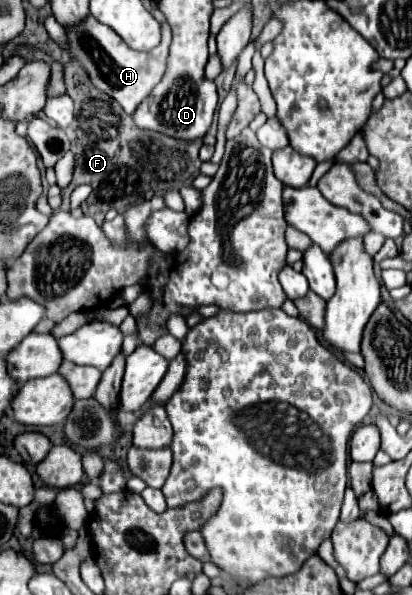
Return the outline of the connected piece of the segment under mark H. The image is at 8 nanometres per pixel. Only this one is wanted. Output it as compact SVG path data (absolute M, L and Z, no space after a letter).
M88 16L82 24L66 28L68 40L70 40L70 56L78 58L82 68L88 72L92 84L106 92L108 96L116 98L118 104L124 108L126 114L134 114L136 106L150 94L150 90L162 80L166 70L166 58L170 48L170 26L168 22L162 22L162 40L156 48L150 52L134 52L126 46L126 42L102 22Z

